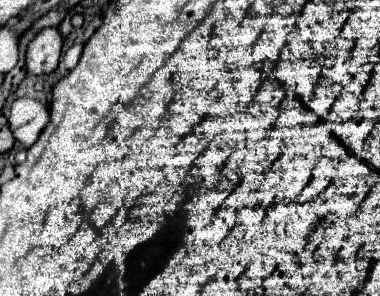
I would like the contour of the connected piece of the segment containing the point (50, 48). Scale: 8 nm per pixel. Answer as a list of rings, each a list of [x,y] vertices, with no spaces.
[[[43,28],[27,46],[25,64],[31,74],[49,74],[57,68],[63,38],[57,28]]]

